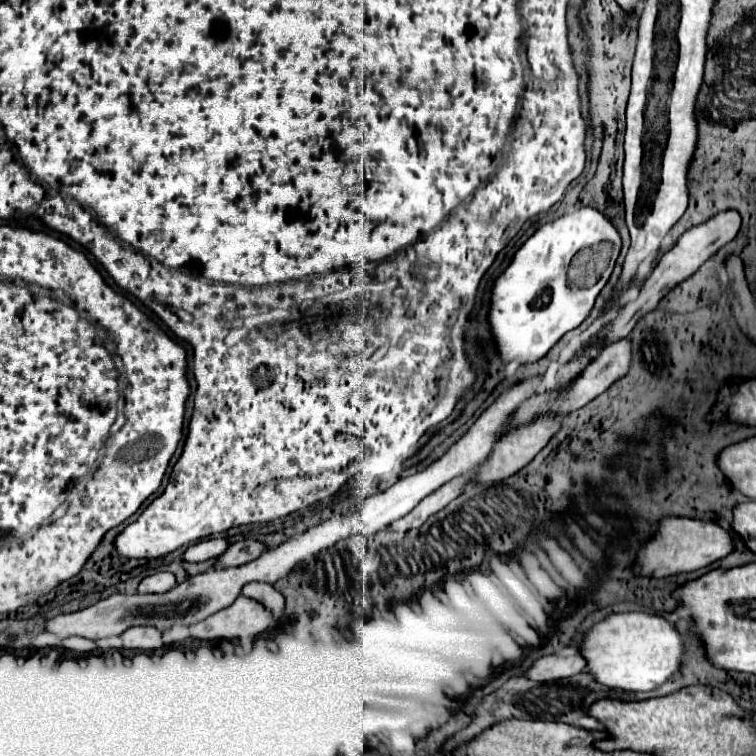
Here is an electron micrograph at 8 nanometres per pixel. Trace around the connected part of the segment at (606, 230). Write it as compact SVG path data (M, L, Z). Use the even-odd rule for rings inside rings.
M583 206L571 214L565 214L545 226L541 226L513 256L509 268L497 278L491 296L489 322L499 348L499 354L505 362L519 360L521 364L535 362L543 358L553 344L569 330L577 328L591 312L597 294L607 284L613 264L621 250L621 236L613 226L611 218L593 208ZM609 240L613 242L611 264L597 284L591 288L573 288L567 282L567 270L571 258L585 246L595 242Z

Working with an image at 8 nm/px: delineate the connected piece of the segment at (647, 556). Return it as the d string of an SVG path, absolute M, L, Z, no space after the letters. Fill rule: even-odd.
M665 518L661 520L655 540L645 544L645 548L639 552L635 572L639 576L653 576L653 578L665 578L679 572L695 572L725 558L727 554L733 552L733 548L735 544L731 532L723 530L719 524L695 518Z

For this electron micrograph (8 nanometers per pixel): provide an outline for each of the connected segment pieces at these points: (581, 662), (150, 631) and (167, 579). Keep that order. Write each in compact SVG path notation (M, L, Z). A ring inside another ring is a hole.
M571 654L571 656L543 656L539 658L527 672L527 678L537 680L537 682L553 682L561 678L569 678L573 674L585 672L587 670L587 660L581 654Z
M131 626L121 634L123 648L131 650L155 650L165 646L161 640L161 632L153 626Z
M157 572L141 580L139 594L163 594L175 586L175 576L171 572Z

